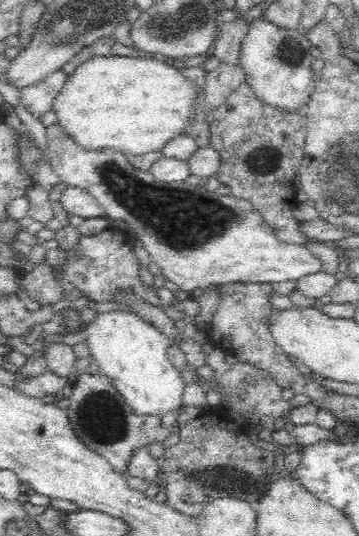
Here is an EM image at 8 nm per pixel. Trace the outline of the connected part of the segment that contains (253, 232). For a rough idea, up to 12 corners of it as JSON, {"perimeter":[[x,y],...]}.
{"perimeter":[[59,122],[46,156],[193,296],[321,270],[249,201],[158,182]]}

